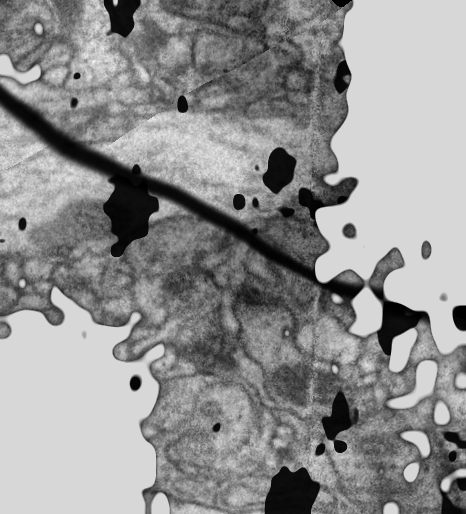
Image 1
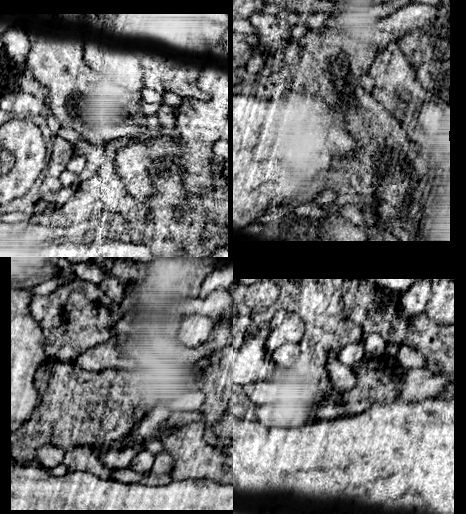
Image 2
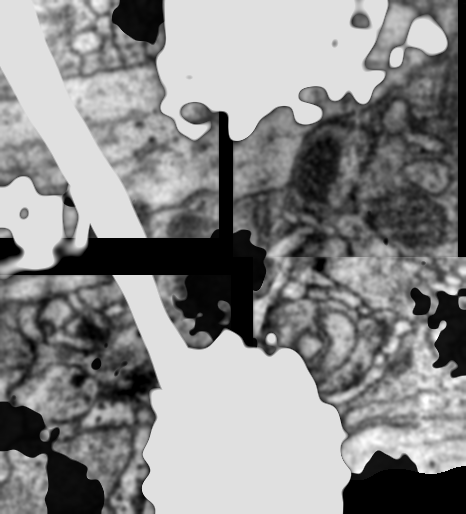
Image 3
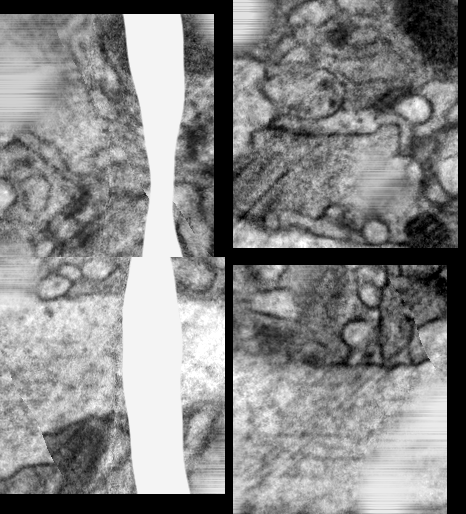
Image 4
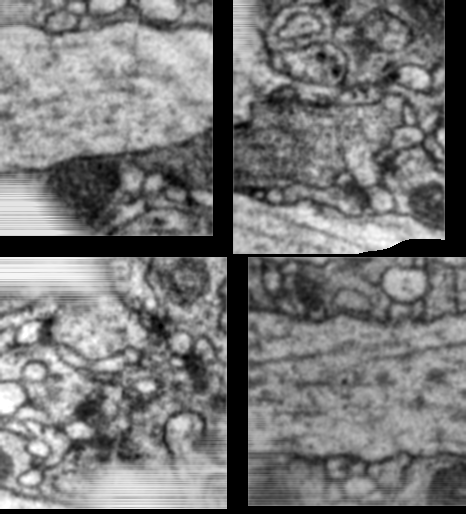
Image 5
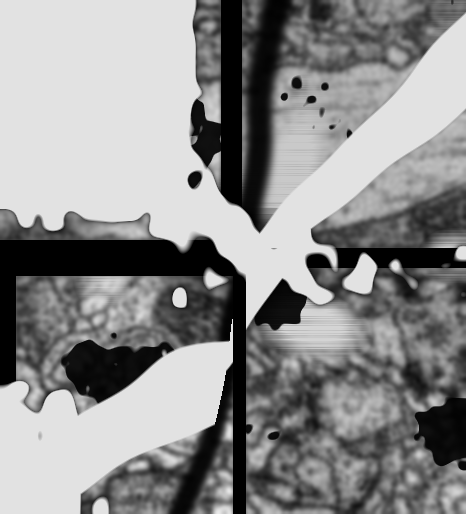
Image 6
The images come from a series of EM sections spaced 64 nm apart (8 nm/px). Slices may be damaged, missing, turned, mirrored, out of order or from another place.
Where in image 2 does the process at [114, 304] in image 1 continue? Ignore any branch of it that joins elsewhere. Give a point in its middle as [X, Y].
[126, 270]

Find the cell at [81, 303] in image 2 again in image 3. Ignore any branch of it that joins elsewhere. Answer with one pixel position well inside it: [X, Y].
[61, 394]

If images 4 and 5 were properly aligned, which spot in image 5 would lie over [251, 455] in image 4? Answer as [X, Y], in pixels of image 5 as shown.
[296, 404]

